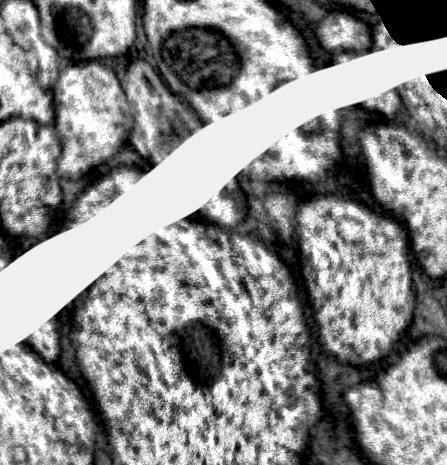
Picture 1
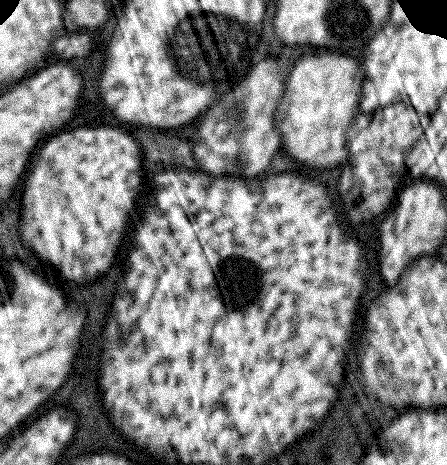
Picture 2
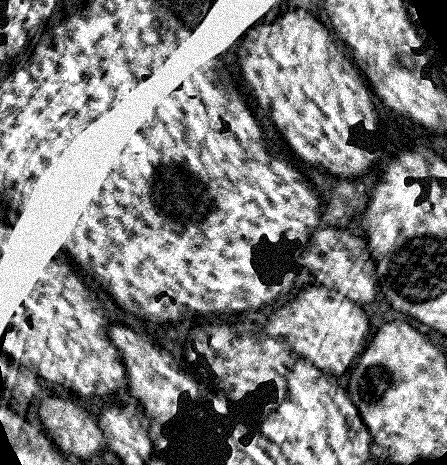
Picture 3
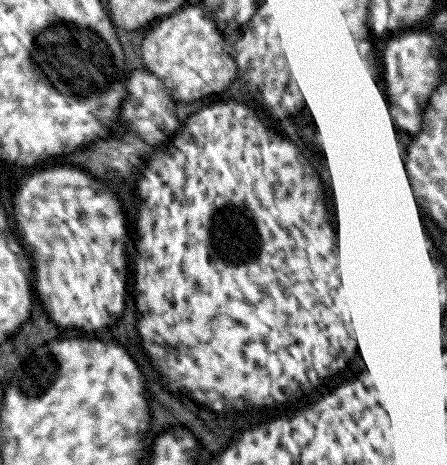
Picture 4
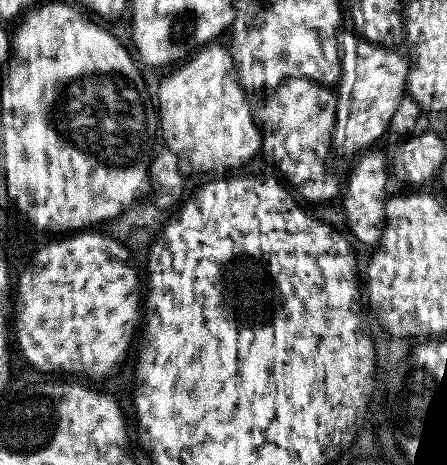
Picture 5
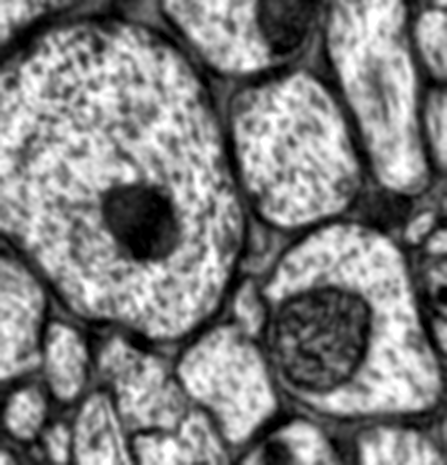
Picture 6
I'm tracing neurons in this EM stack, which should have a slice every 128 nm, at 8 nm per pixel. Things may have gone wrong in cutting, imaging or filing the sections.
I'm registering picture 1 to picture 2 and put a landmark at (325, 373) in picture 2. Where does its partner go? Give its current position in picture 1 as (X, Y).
(126, 454)

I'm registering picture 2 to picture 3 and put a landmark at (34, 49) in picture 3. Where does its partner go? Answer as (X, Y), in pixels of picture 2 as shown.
(186, 463)

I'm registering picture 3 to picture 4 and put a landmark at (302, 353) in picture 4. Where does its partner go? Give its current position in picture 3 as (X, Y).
(40, 90)

